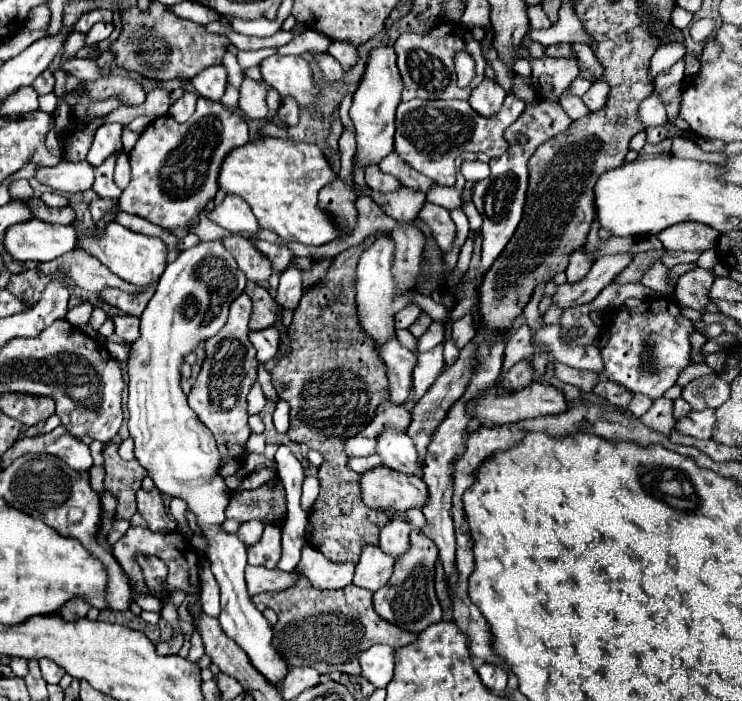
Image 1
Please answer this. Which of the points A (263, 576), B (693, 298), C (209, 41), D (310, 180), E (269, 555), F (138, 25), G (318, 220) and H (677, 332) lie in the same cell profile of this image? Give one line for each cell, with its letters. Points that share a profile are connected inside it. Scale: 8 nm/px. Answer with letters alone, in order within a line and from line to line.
A
B
C F
D G
E
H

